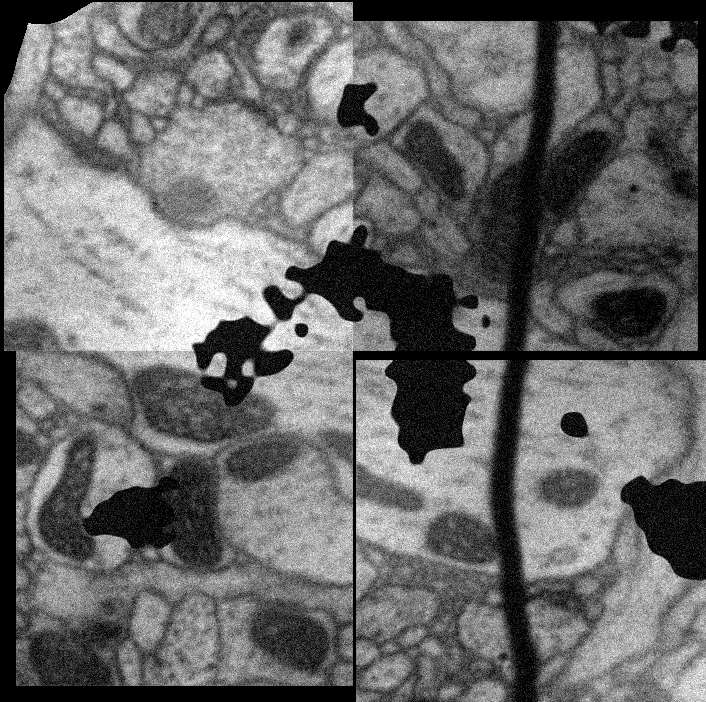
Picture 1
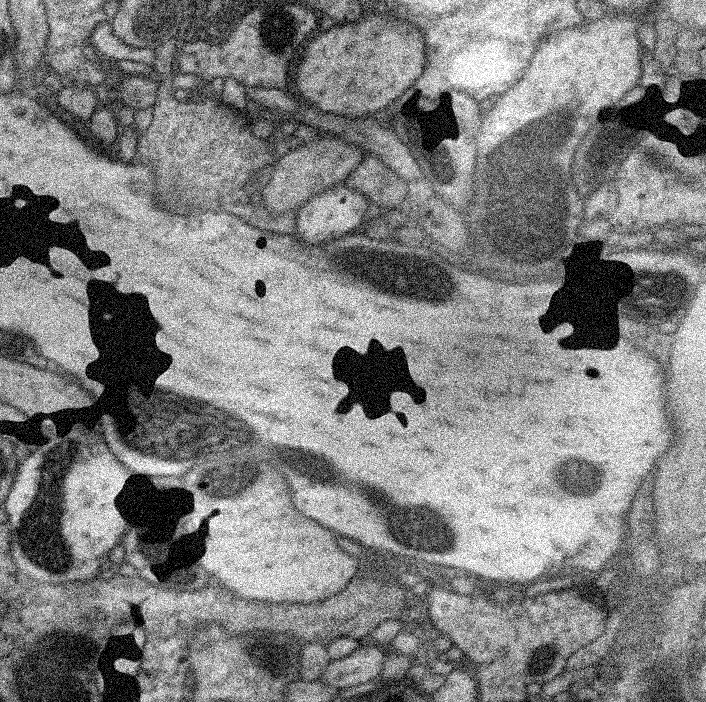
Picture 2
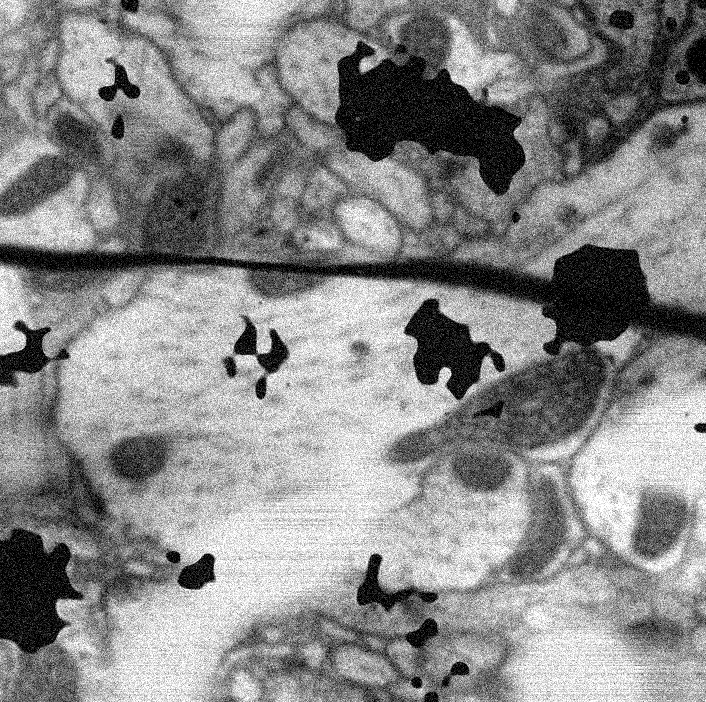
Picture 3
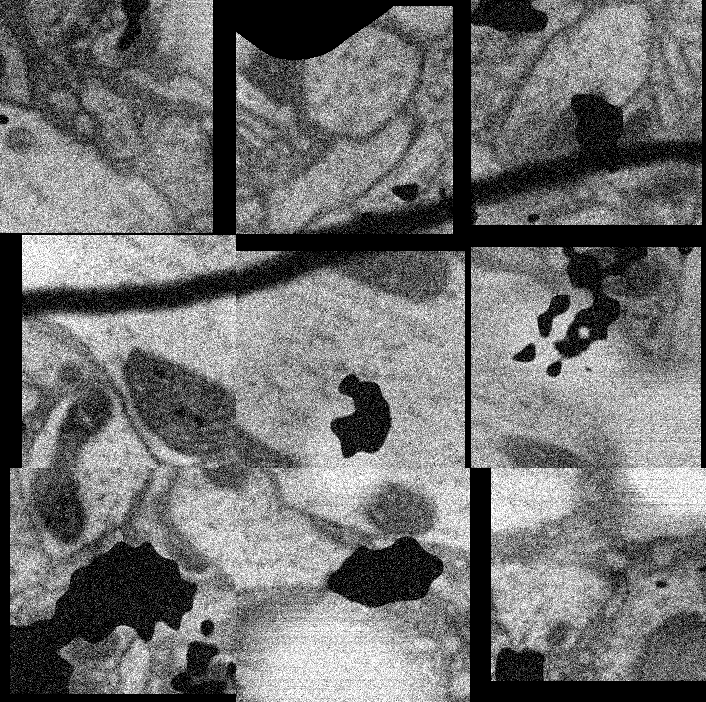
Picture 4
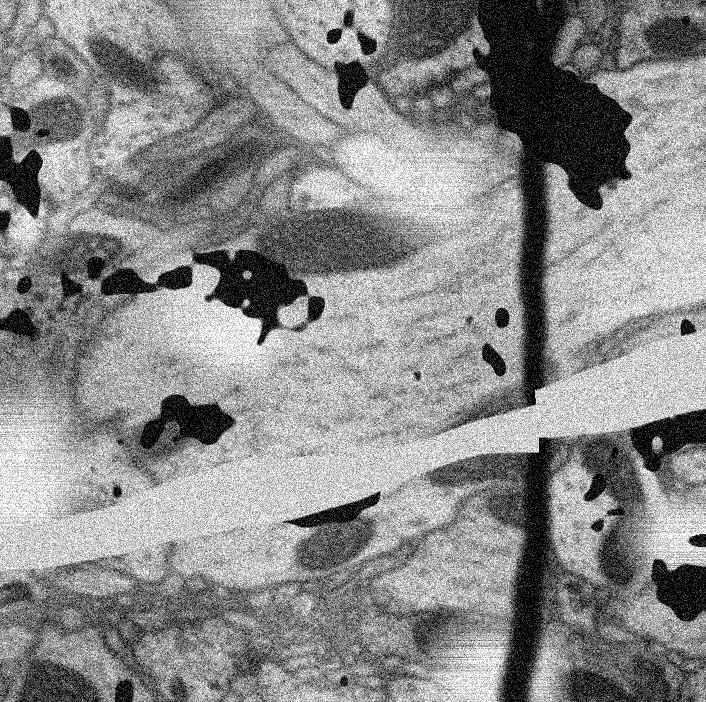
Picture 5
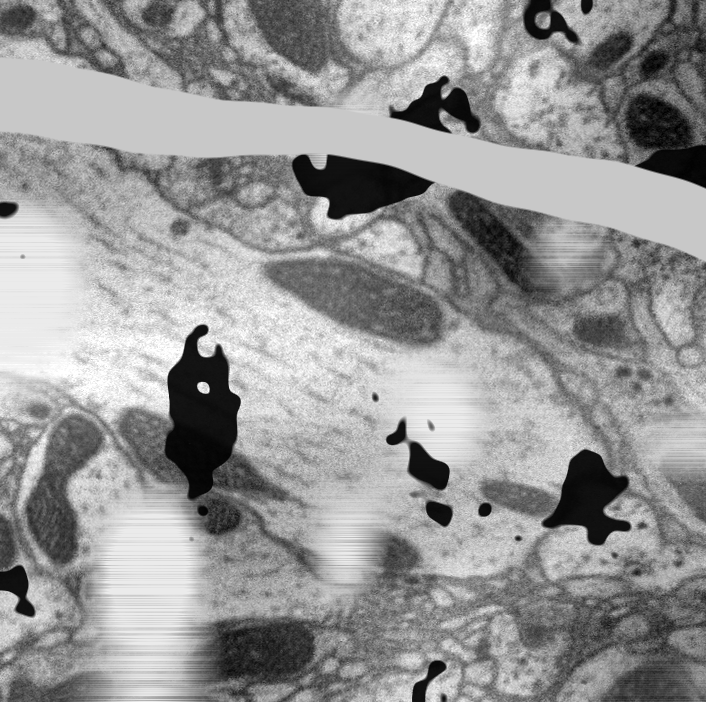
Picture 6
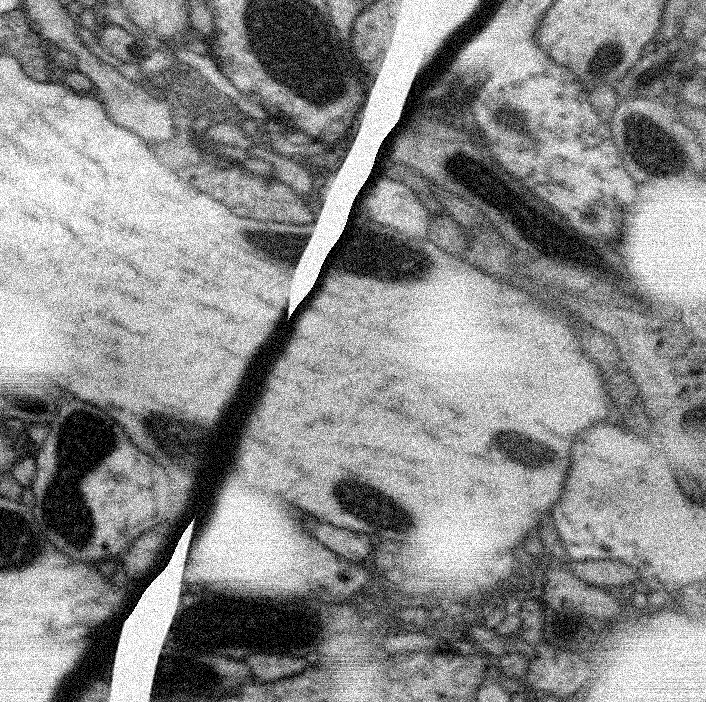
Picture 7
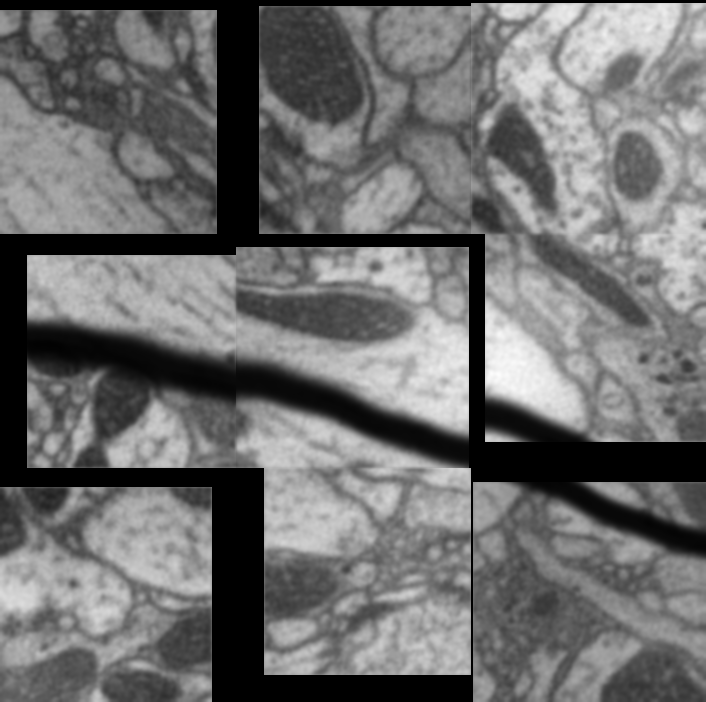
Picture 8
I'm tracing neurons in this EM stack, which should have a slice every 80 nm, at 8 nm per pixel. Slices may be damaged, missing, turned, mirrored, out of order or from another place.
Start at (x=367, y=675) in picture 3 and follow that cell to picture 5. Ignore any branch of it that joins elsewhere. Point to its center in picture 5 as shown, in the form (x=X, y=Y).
(x=418, y=696)

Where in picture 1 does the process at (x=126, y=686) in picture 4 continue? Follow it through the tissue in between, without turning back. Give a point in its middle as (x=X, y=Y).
(x=148, y=621)

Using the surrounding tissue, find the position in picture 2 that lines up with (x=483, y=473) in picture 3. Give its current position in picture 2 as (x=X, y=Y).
(x=224, y=485)

